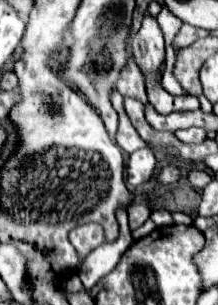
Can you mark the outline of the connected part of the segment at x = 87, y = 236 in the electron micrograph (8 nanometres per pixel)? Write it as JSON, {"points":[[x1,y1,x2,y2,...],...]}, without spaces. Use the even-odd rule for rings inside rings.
{"points":[[89,222,89,224,77,226,75,230,71,230,69,232,69,240,71,240,71,244,75,246,75,250,79,254,79,266,73,272,79,272,81,264,89,256,89,252,105,242,105,232,103,232,103,228,99,224]]}

